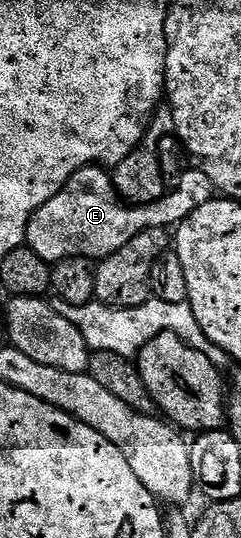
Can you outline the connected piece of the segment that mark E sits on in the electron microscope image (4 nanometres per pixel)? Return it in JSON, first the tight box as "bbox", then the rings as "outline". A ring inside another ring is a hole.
{"bbox":[25,165,216,263],"outline":[[[89,165],[72,179],[44,207],[32,215],[26,228],[25,244],[40,259],[48,262],[63,261],[69,257],[87,257],[95,263],[102,258],[120,251],[124,243],[132,243],[136,235],[149,229],[169,230],[181,225],[192,211],[204,207],[204,203],[215,200],[216,190],[212,179],[196,167],[178,181],[178,186],[171,188],[156,203],[151,205],[127,205],[114,189],[113,176],[105,168]]]}

